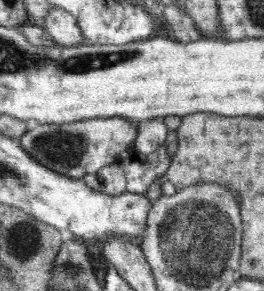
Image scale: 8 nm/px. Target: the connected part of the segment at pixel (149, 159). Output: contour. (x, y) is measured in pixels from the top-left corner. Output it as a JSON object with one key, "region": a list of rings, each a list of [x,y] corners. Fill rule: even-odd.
{"region":[[[166,143],[161,144],[153,154],[141,154],[135,145],[117,154],[111,165],[121,167],[125,173],[127,192],[146,194],[157,178],[163,177],[171,162]]]}

